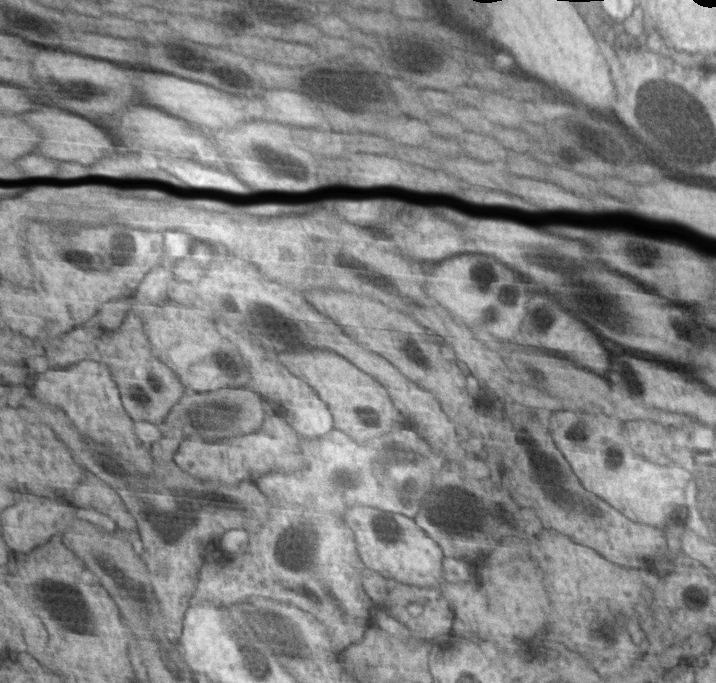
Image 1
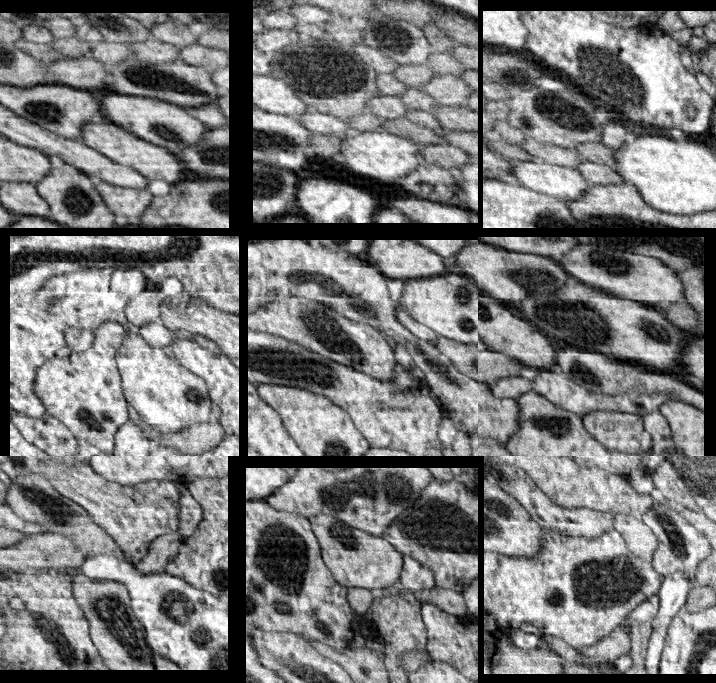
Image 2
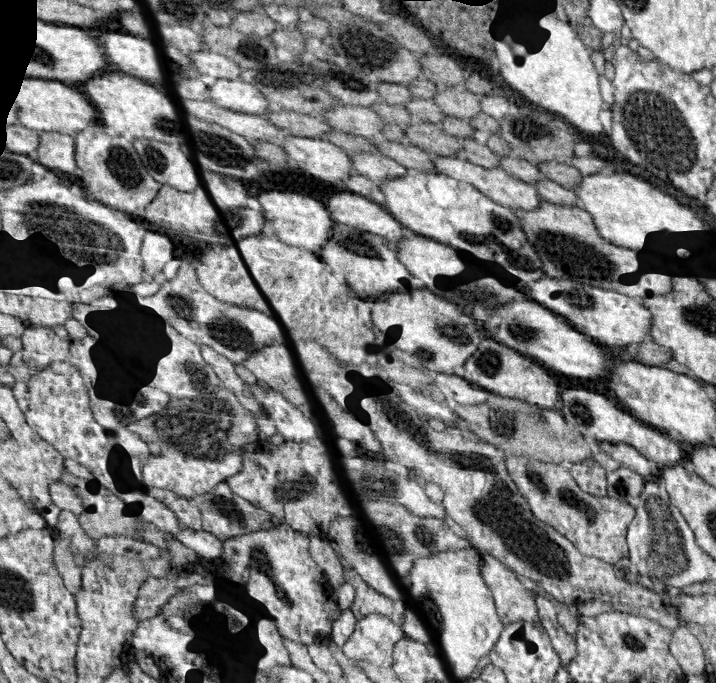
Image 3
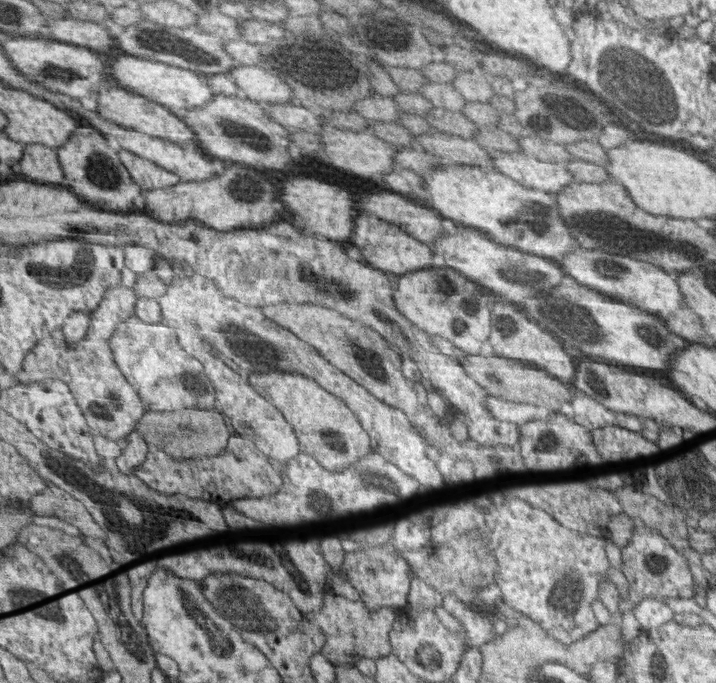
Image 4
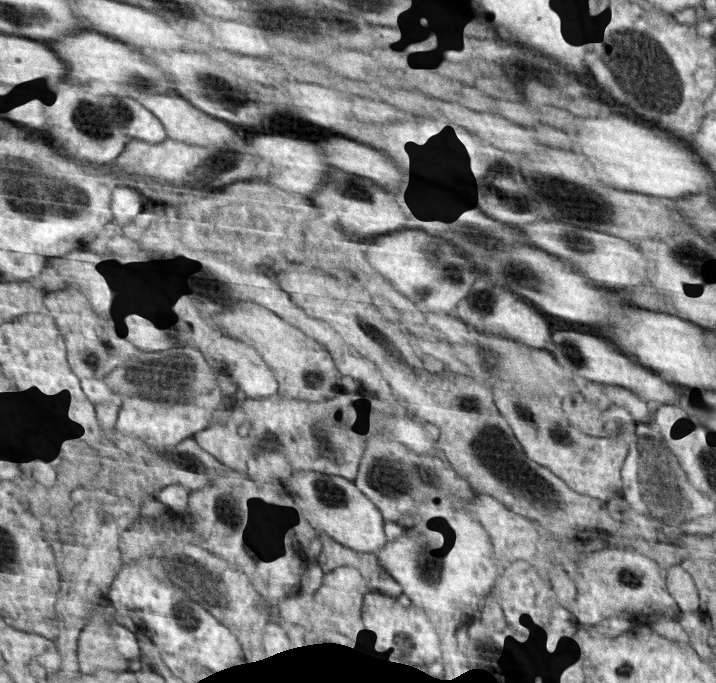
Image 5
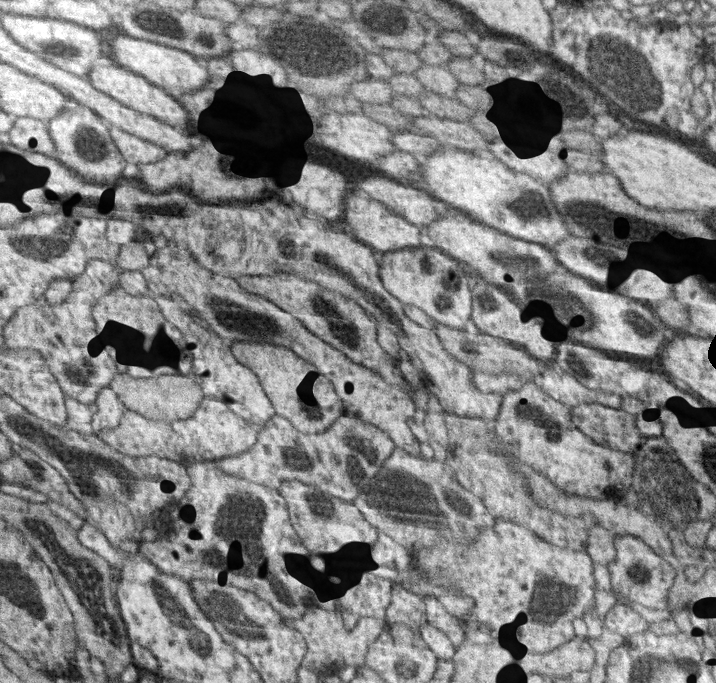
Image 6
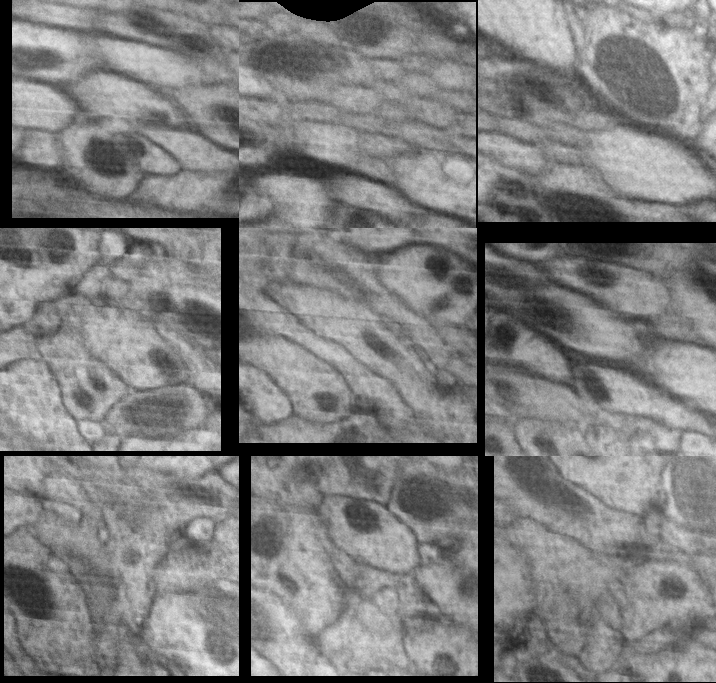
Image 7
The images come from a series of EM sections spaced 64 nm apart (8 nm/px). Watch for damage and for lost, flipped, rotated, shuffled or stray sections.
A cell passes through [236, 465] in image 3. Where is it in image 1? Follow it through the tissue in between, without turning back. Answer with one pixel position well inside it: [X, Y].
[276, 447]

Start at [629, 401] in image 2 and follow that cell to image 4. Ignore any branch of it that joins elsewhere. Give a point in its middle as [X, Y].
[588, 412]

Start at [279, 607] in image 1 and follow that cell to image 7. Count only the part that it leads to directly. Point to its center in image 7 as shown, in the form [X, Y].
[270, 624]

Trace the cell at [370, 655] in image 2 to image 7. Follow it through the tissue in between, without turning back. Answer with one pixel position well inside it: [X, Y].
[369, 648]

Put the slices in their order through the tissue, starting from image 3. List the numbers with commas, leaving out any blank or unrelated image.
3, 5, 7, 1, 4, 6, 2

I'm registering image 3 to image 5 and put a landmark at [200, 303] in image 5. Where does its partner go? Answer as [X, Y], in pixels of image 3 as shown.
[232, 349]

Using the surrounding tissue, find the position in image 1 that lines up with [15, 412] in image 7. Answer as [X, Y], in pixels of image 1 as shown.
[74, 413]

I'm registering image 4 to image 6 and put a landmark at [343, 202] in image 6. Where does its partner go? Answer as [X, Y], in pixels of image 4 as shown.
[361, 223]

